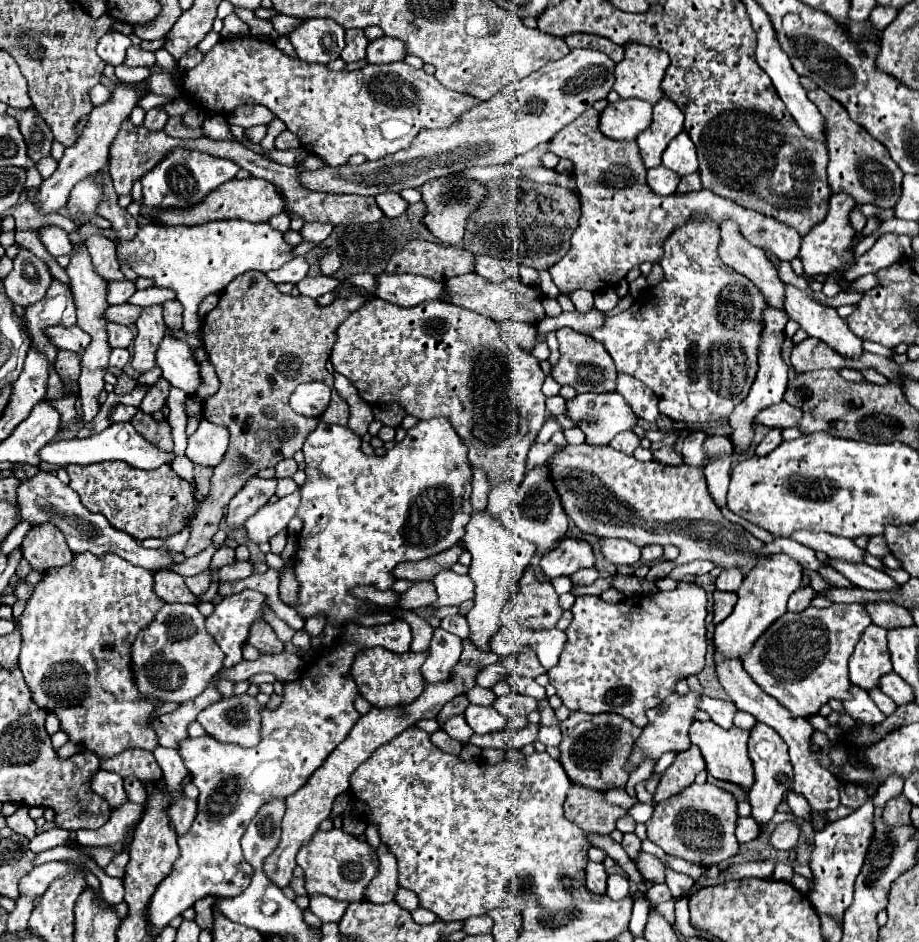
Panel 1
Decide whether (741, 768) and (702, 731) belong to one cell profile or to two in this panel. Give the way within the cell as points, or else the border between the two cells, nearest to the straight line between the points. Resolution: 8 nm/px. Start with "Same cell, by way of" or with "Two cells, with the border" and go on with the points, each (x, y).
Same cell, by way of (727, 744)

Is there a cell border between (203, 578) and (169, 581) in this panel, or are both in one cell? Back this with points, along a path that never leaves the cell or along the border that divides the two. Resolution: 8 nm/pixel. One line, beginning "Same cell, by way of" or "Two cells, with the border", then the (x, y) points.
Two cells, with the border (186, 577), (186, 585), (191, 589), (191, 592), (193, 592), (193, 594), (196, 594), (197, 596), (202, 596), (208, 590), (211, 583)

